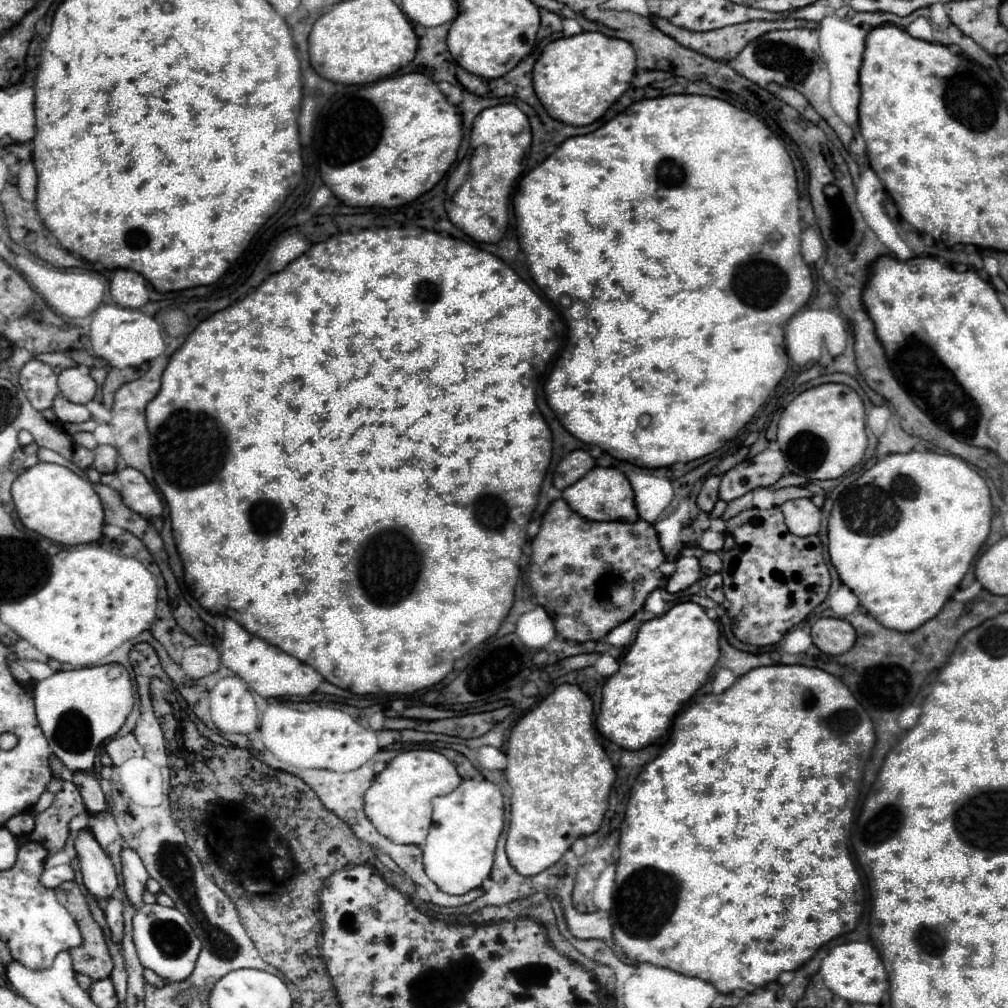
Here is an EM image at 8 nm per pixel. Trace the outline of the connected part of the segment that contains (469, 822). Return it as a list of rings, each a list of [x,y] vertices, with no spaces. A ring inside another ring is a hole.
[[[462,779],[462,783],[444,797],[434,799],[430,833],[422,845],[424,871],[450,895],[464,895],[482,885],[490,875],[496,841],[504,827],[504,801],[498,785],[486,779]]]

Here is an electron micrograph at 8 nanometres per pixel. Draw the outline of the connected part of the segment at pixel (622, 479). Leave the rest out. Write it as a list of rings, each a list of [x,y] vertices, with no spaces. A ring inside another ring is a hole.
[[[594,467],[572,487],[564,489],[562,499],[570,505],[574,513],[588,521],[638,521],[638,513],[634,507],[634,491],[626,475],[614,467]]]

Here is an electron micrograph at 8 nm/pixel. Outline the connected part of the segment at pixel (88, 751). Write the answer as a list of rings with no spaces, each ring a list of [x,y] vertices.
[[[118,665],[84,667],[58,671],[34,685],[38,723],[50,743],[52,753],[70,771],[92,771],[100,743],[120,731],[134,705],[134,691],[128,671]]]

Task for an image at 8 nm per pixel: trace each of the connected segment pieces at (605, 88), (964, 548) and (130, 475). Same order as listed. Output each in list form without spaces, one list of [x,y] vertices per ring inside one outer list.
[[[580,33],[562,37],[544,47],[534,65],[534,91],[550,117],[568,125],[590,125],[598,121],[630,87],[636,55],[630,43],[602,33]]]
[[[910,451],[906,455],[894,453],[888,455],[886,459],[878,461],[872,469],[868,469],[864,475],[860,475],[834,503],[834,509],[828,519],[828,551],[830,551],[830,561],[836,567],[840,579],[852,589],[852,593],[860,599],[860,605],[884,627],[894,629],[894,631],[914,631],[932,617],[940,613],[944,603],[952,597],[956,591],[958,583],[970,569],[976,553],[980,551],[982,543],[986,541],[990,533],[990,521],[992,521],[992,503],[990,503],[990,491],[986,481],[960,457],[946,455],[946,453],[934,453],[934,451]]]
[[[124,467],[118,471],[118,479],[122,483],[120,495],[122,495],[124,503],[128,503],[128,507],[132,507],[132,511],[136,511],[144,517],[162,515],[162,511],[164,511],[162,499],[158,497],[154,487],[148,483],[148,479],[140,471],[136,471],[132,467]]]

